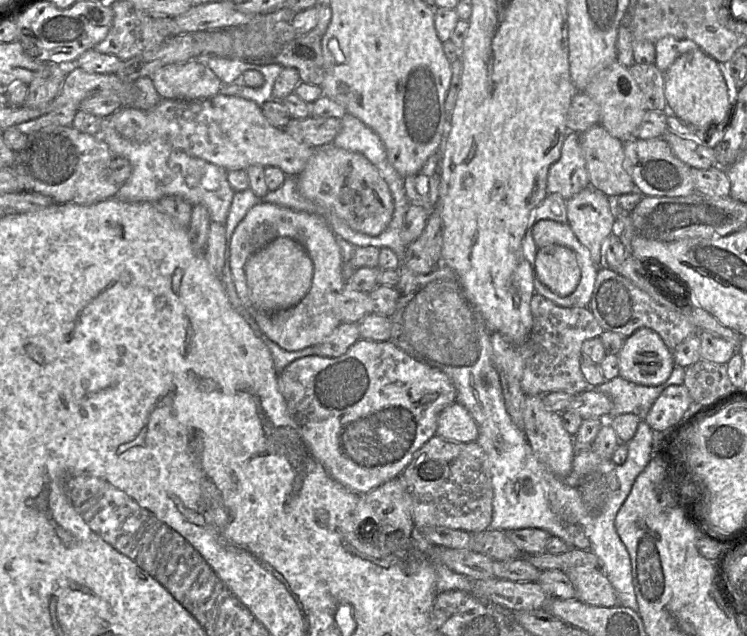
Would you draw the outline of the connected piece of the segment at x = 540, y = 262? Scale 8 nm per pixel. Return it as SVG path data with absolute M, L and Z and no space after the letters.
M558 244L537 249L534 271L543 285L561 297L573 293L581 278L575 252Z

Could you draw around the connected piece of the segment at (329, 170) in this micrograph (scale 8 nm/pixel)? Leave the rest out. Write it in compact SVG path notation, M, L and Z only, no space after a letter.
M333 144L315 149L296 178L303 197L334 214L356 232L378 236L391 222L394 202L389 187L377 168L360 153Z

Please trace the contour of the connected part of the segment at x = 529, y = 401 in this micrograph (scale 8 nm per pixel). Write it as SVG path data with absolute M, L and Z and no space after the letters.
M526 395L523 418L524 434L539 461L557 477L568 477L572 472L576 449L574 437L563 426L561 413L547 409L543 403L542 395Z

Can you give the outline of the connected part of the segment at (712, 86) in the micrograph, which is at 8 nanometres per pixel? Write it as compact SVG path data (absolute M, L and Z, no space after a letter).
M700 48L679 56L664 73L664 94L667 110L696 127L719 124L731 111L728 88L718 62Z

